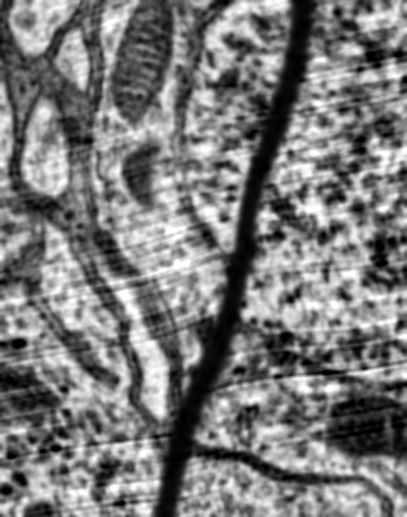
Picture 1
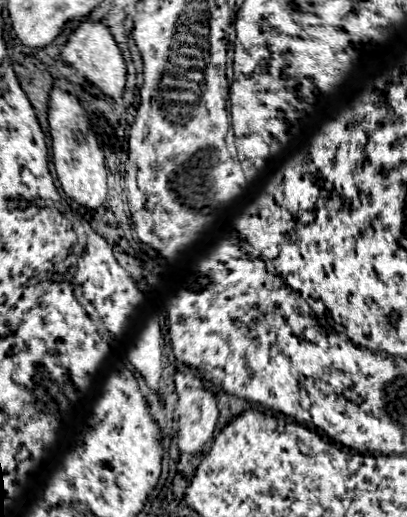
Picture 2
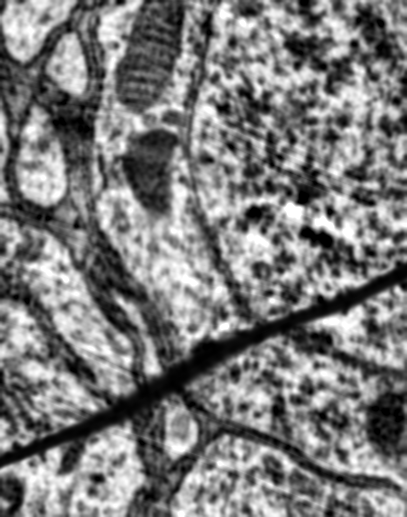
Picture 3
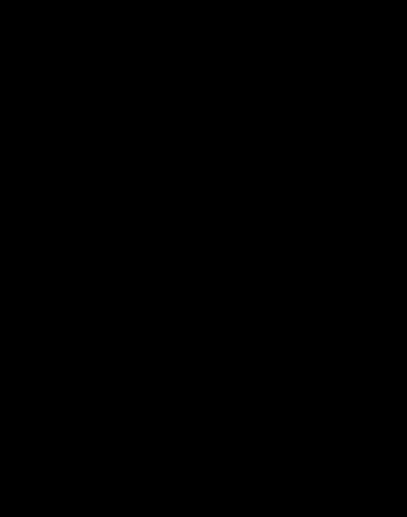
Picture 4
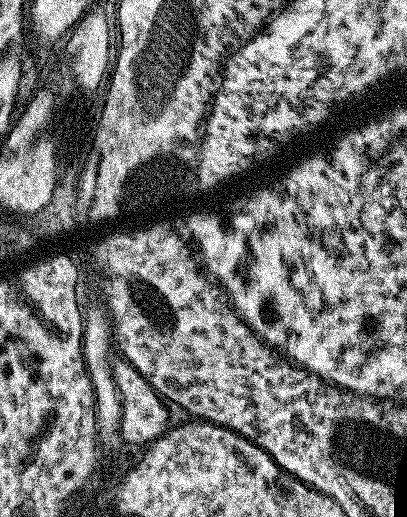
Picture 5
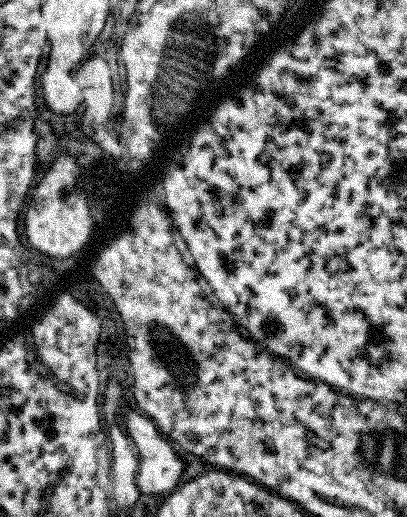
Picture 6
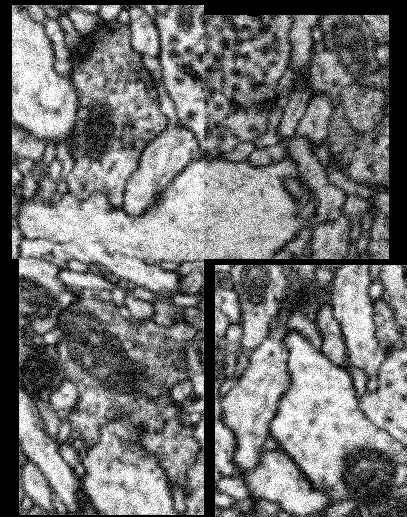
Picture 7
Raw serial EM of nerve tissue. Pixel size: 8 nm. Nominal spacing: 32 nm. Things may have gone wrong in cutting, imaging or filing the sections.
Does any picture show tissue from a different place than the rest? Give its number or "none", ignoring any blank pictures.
7

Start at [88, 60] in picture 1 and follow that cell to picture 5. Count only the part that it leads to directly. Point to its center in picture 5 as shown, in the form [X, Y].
[87, 53]

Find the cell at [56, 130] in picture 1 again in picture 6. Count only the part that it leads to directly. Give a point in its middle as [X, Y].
[57, 225]

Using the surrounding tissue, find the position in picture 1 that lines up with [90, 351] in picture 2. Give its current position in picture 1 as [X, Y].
[48, 350]

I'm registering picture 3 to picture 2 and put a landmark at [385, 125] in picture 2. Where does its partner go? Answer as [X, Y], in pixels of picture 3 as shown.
[390, 198]

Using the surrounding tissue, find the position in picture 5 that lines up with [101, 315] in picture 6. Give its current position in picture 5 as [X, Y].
[77, 259]

